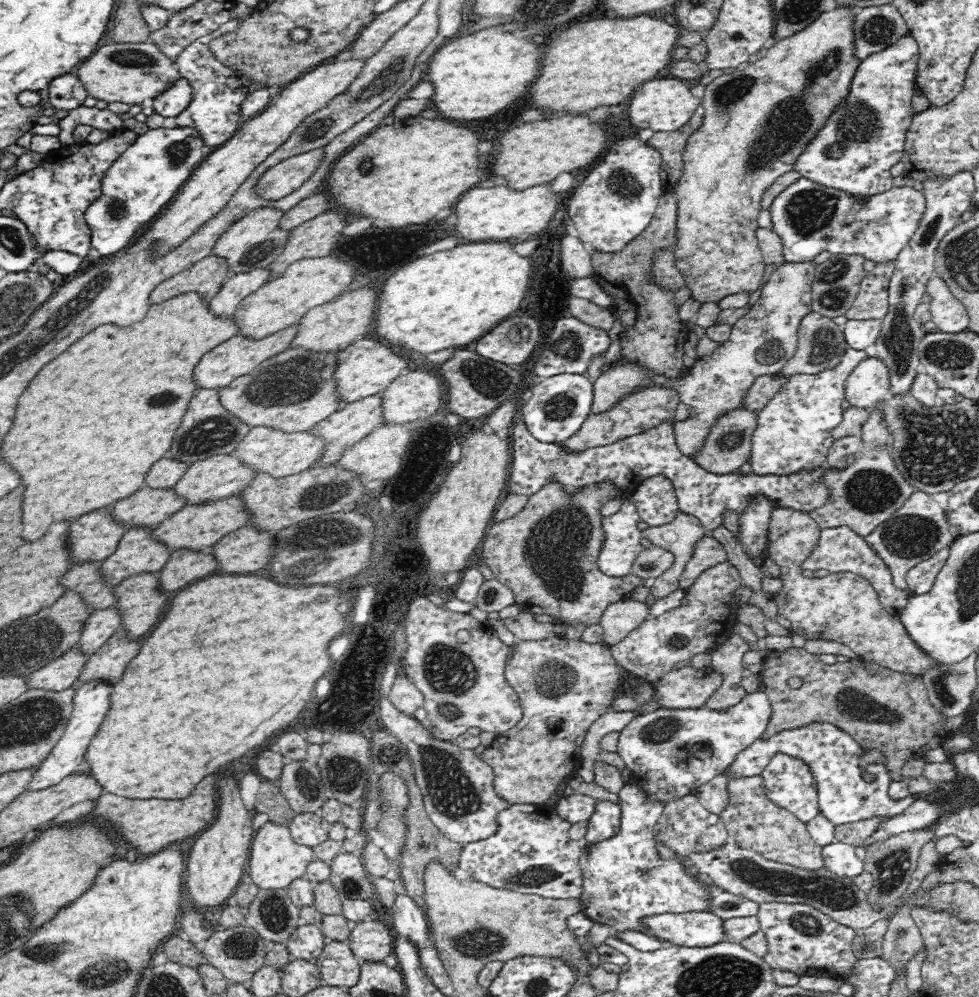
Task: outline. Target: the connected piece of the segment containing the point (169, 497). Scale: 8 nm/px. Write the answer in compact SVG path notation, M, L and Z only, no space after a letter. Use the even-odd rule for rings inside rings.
M146 484L113 504L116 519L128 524L158 526L188 504L188 497L174 487L150 487Z

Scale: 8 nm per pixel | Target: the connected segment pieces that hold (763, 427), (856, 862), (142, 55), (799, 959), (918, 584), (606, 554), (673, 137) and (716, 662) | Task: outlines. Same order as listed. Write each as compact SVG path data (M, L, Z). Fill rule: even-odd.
M850 347L835 368L816 375L786 378L780 392L776 392L769 404L755 416L750 454L755 474L790 474L822 464L835 441L832 432L843 420L845 382L862 362L873 357L873 350Z
M837 842L823 848L824 866L840 877L856 879L865 872L861 851L856 846Z
M152 41L104 45L79 66L76 75L94 98L134 106L158 98L183 79L177 62Z
M803 902L759 903L757 916L769 943L769 952L764 960L771 967L787 970L800 977L828 977L844 981L860 976L858 966L863 959L858 958L852 948L855 928L836 922L830 915Z
M944 547L925 558L922 562L916 563L916 566L908 571L905 581L907 589L913 596L923 596L934 588L934 582L936 582L940 570L946 566L949 556L949 547Z
M633 500L621 501L619 509L608 518L601 520L601 545L597 552L595 566L602 573L611 577L626 577L632 573L638 553L643 549L640 540L643 534L638 529L642 517Z
M700 106L692 120L681 130L674 133L654 131L646 140L645 145L655 150L661 158L659 179L663 194L675 190L683 171L683 156L687 142L700 130L704 122L704 114L706 114L706 109Z
M734 633L720 648L710 656L710 670L720 675L721 683L716 692L705 702L710 709L727 709L742 702L748 692L742 686L742 680L748 673L742 661L743 654L748 651L747 644Z

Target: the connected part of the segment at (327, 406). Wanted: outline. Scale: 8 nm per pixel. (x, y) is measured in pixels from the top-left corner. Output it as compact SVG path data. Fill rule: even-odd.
M291 347L221 388L222 403L253 427L266 425L286 431L310 431L346 403L338 385L338 368L339 352Z

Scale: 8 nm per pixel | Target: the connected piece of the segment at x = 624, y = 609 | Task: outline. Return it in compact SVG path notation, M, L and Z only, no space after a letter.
M636 600L617 602L602 618L602 644L612 647L620 644L632 630L636 630L648 615L645 602Z

